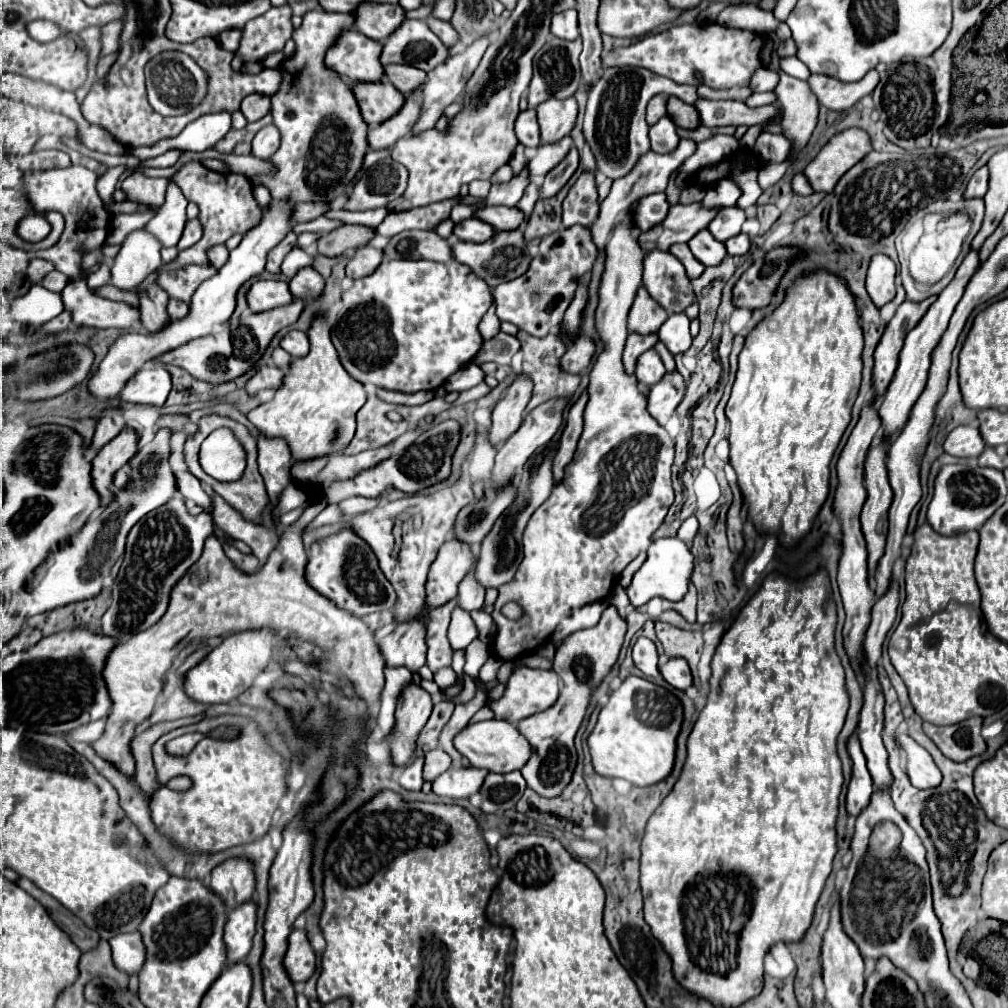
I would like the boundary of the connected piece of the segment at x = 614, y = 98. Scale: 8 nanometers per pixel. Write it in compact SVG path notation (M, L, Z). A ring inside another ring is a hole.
M620 66L604 70L602 78L588 92L588 104L584 116L584 138L592 148L598 172L602 172L612 180L618 180L620 176L626 176L636 166L640 156L650 150L648 124L644 116L648 100L656 94L676 96L686 104L694 104L698 100L694 86L674 84L674 80L662 78L644 68Z

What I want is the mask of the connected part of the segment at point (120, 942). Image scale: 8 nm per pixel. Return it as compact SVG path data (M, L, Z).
M138 932L118 934L118 936L110 938L108 942L112 946L114 964L128 974L138 974L144 964L144 944L142 944Z

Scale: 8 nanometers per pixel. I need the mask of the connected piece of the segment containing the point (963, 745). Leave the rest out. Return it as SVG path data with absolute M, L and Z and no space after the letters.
M980 716L966 718L964 722L952 726L936 726L924 722L924 732L928 734L928 738L932 738L940 752L954 762L964 762L986 750L986 742L980 736L980 728L982 728Z

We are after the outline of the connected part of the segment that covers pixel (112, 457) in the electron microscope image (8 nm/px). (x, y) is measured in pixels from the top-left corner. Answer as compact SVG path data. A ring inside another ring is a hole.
M124 428L114 440L110 440L98 456L92 460L92 476L94 486L100 496L112 496L108 486L112 484L114 472L124 466L138 450L138 434L132 428Z

